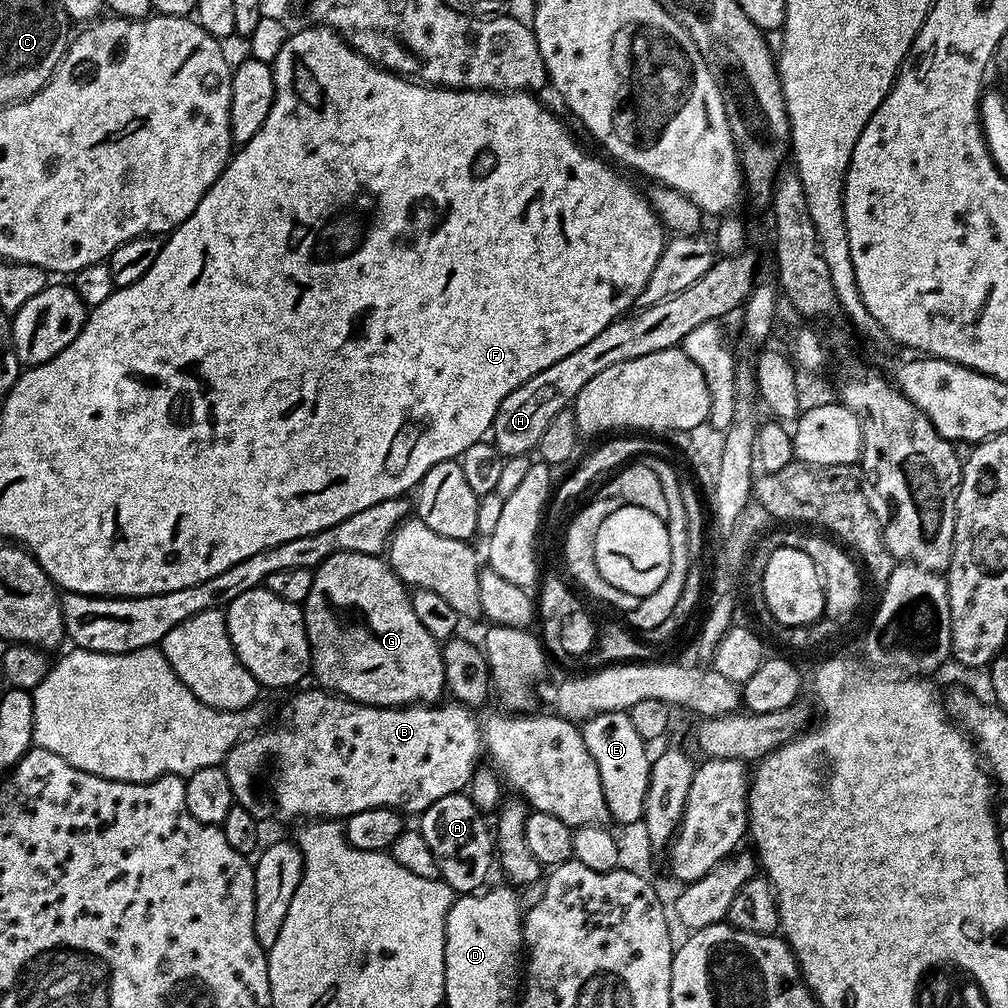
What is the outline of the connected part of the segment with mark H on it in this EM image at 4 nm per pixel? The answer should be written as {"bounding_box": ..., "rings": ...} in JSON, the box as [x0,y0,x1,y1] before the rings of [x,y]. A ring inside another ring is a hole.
{"bounding_box":[490,250,757,458],"rings":[[[745,250],[738,256],[717,259],[704,277],[694,282],[694,286],[682,290],[682,294],[674,294],[666,298],[666,302],[658,302],[649,308],[640,308],[636,317],[632,314],[621,316],[606,326],[598,338],[590,338],[590,342],[578,346],[574,354],[566,354],[566,358],[554,362],[554,366],[546,366],[546,370],[534,374],[534,378],[518,386],[518,390],[510,393],[502,406],[498,406],[490,433],[491,443],[505,458],[529,455],[539,449],[542,434],[558,410],[572,408],[582,386],[586,386],[590,378],[602,374],[602,370],[610,370],[610,366],[618,366],[618,362],[630,362],[630,358],[642,358],[642,354],[658,354],[658,350],[683,345],[690,330],[711,320],[723,321],[723,316],[730,315],[735,308],[737,311],[748,299],[757,279],[756,260],[750,252]]]}

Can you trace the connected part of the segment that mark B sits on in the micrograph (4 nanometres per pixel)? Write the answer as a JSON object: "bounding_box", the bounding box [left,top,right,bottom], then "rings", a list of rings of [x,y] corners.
{"bounding_box":[223,686,610,830],"rings":[[[312,686],[309,692],[300,692],[280,712],[280,721],[276,725],[265,726],[251,734],[245,735],[243,740],[238,741],[228,757],[224,759],[223,769],[228,776],[232,787],[235,803],[250,810],[254,818],[261,822],[267,820],[300,820],[299,822],[315,822],[317,820],[335,820],[347,818],[358,814],[362,810],[371,808],[395,808],[401,814],[419,814],[425,812],[438,798],[446,798],[446,794],[464,792],[472,781],[472,775],[481,763],[480,751],[485,748],[488,751],[491,767],[495,768],[502,777],[503,783],[513,788],[513,793],[519,794],[526,801],[529,809],[546,814],[554,814],[554,818],[562,818],[568,827],[575,830],[581,824],[607,825],[610,820],[608,799],[604,793],[604,787],[598,774],[598,766],[594,766],[594,758],[590,758],[590,750],[586,750],[584,733],[573,721],[559,714],[552,716],[532,716],[536,714],[504,714],[508,716],[492,716],[484,724],[484,736],[480,733],[480,724],[476,721],[477,713],[464,704],[455,702],[437,702],[435,704],[409,704],[407,708],[376,708],[372,704],[359,704],[357,700],[348,700],[345,696],[337,696],[336,693],[321,690]]]}

